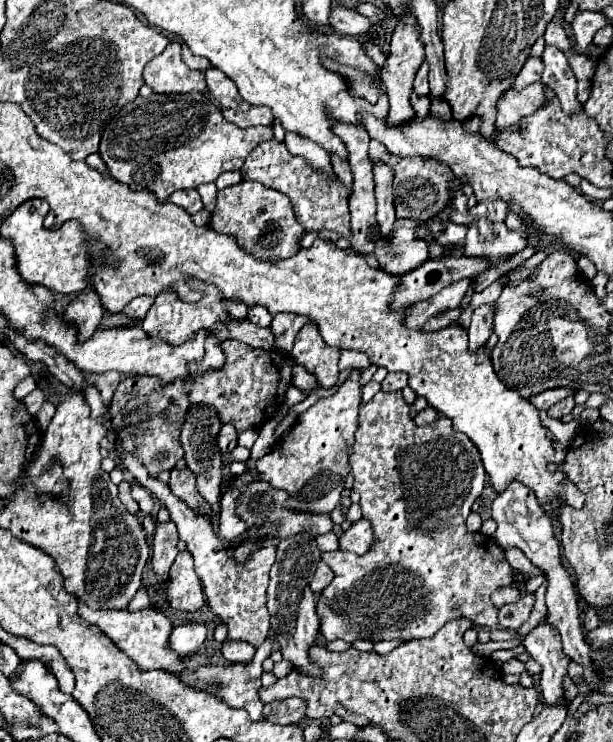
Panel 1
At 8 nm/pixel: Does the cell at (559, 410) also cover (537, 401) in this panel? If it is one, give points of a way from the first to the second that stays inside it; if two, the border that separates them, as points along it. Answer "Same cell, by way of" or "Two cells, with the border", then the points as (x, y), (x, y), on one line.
Two cells, with the border (547, 411), (549, 410), (549, 408), (552, 408), (555, 404), (557, 404), (557, 402), (564, 400), (567, 396), (570, 396), (572, 393), (574, 393)

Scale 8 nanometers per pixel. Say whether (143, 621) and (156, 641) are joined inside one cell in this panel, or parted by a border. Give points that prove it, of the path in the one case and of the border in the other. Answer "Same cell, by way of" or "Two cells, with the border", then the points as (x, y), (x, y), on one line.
Same cell, by way of (143, 635)

